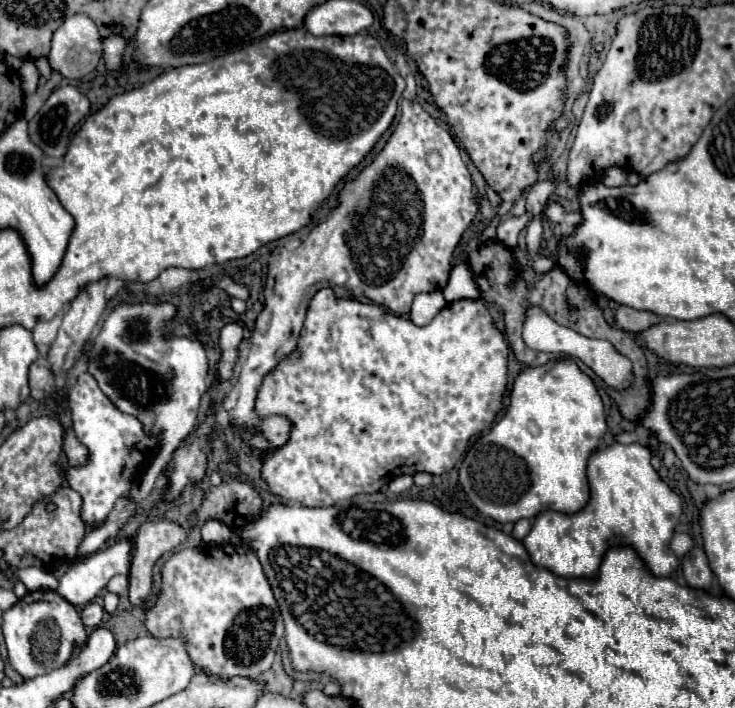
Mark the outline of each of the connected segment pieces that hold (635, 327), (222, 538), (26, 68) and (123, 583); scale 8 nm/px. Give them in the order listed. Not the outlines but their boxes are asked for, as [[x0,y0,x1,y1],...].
[[614,306,660,332],[202,520,232,544],[18,60,38,94],[106,574,128,594]]

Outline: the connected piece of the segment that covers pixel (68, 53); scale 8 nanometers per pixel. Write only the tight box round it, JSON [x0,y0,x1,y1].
[48,14,102,80]

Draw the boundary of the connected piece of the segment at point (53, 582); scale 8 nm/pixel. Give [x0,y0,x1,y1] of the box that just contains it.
[12,566,58,592]

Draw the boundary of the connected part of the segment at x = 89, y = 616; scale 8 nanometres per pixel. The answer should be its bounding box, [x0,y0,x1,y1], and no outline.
[82,602,104,628]

